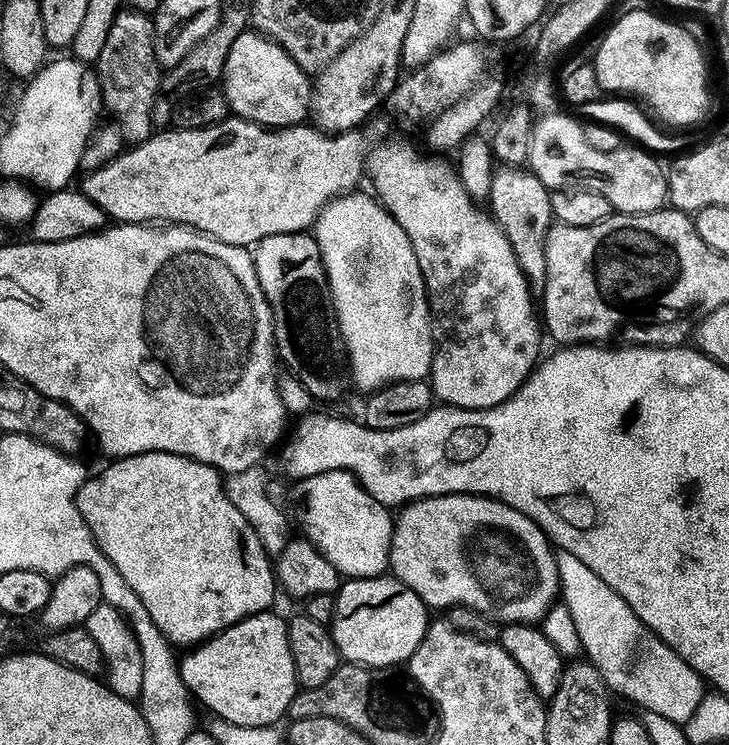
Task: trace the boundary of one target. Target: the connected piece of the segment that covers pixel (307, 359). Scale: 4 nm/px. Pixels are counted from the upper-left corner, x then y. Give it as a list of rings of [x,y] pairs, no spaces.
[[[307,231],[290,234],[270,234],[255,245],[254,259],[260,289],[272,311],[272,339],[279,359],[295,380],[312,395],[313,401],[336,400],[346,384],[345,353],[342,351],[340,329],[330,303],[328,285],[324,279],[324,263],[316,245],[315,235]]]

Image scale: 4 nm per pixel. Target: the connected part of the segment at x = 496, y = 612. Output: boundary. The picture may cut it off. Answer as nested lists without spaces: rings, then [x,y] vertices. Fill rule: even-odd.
[[[461,494],[459,496],[428,496],[425,500],[417,500],[409,503],[404,513],[399,513],[398,521],[394,526],[394,535],[392,537],[392,550],[388,555],[391,575],[402,581],[422,602],[427,604],[429,609],[447,610],[457,606],[469,608],[475,612],[481,612],[483,616],[489,616],[495,620],[497,625],[506,624],[531,624],[543,621],[544,615],[553,604],[557,603],[558,593],[560,590],[560,575],[556,565],[557,553],[552,552],[554,549],[553,541],[547,532],[540,527],[537,520],[533,519],[525,509],[509,502],[501,500],[494,496],[477,496],[475,494]]]

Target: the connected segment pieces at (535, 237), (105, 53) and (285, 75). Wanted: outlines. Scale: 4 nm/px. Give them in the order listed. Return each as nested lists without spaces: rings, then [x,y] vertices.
[[[500,166],[492,173],[490,194],[486,201],[490,215],[502,230],[502,234],[506,234],[514,258],[518,260],[518,266],[524,271],[524,277],[527,278],[529,285],[536,290],[543,289],[544,286],[546,270],[544,239],[554,223],[550,206],[551,197],[550,189],[527,167]]]
[[[134,8],[123,9],[114,18],[106,46],[94,62],[96,78],[100,82],[100,99],[106,112],[120,128],[125,141],[135,146],[147,140],[154,131],[152,111],[156,97],[161,95],[162,69],[154,54],[154,26],[152,16]]]
[[[255,31],[241,34],[226,58],[222,91],[228,107],[239,119],[252,120],[273,130],[299,124],[310,112],[310,76],[274,40]]]

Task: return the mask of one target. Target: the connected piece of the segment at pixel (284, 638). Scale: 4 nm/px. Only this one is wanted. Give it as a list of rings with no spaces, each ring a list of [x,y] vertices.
[[[275,611],[259,612],[238,621],[228,628],[223,628],[216,635],[195,645],[179,661],[180,677],[189,692],[197,701],[200,700],[213,713],[213,717],[225,720],[238,726],[254,726],[266,728],[275,725],[276,720],[284,720],[290,702],[298,691],[294,658],[290,658],[290,642],[288,641],[288,620],[275,616]]]

